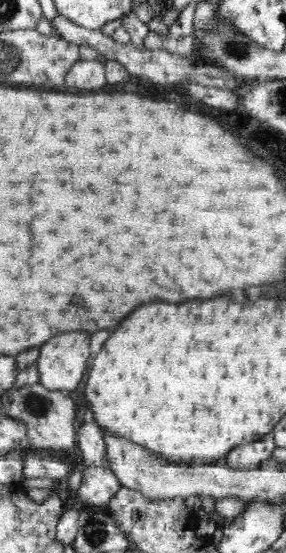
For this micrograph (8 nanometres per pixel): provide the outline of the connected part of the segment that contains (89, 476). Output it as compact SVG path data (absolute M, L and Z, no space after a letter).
M85 466L82 473L78 494L87 505L108 506L113 495L122 487L111 468Z

